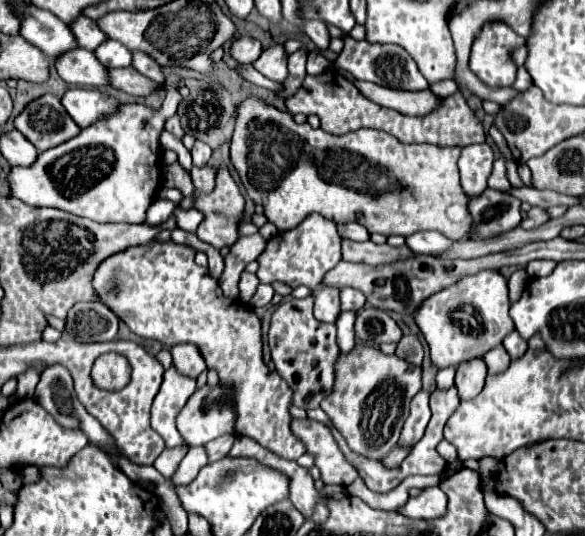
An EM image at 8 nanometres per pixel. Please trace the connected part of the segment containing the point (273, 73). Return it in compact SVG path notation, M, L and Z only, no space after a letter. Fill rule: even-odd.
M276 44L272 48L266 48L262 52L262 56L254 62L254 68L258 72L262 72L266 78L270 80L276 80L276 82L284 82L286 76L288 76L288 70L286 70L286 60L288 60L288 54L282 50L282 44Z

